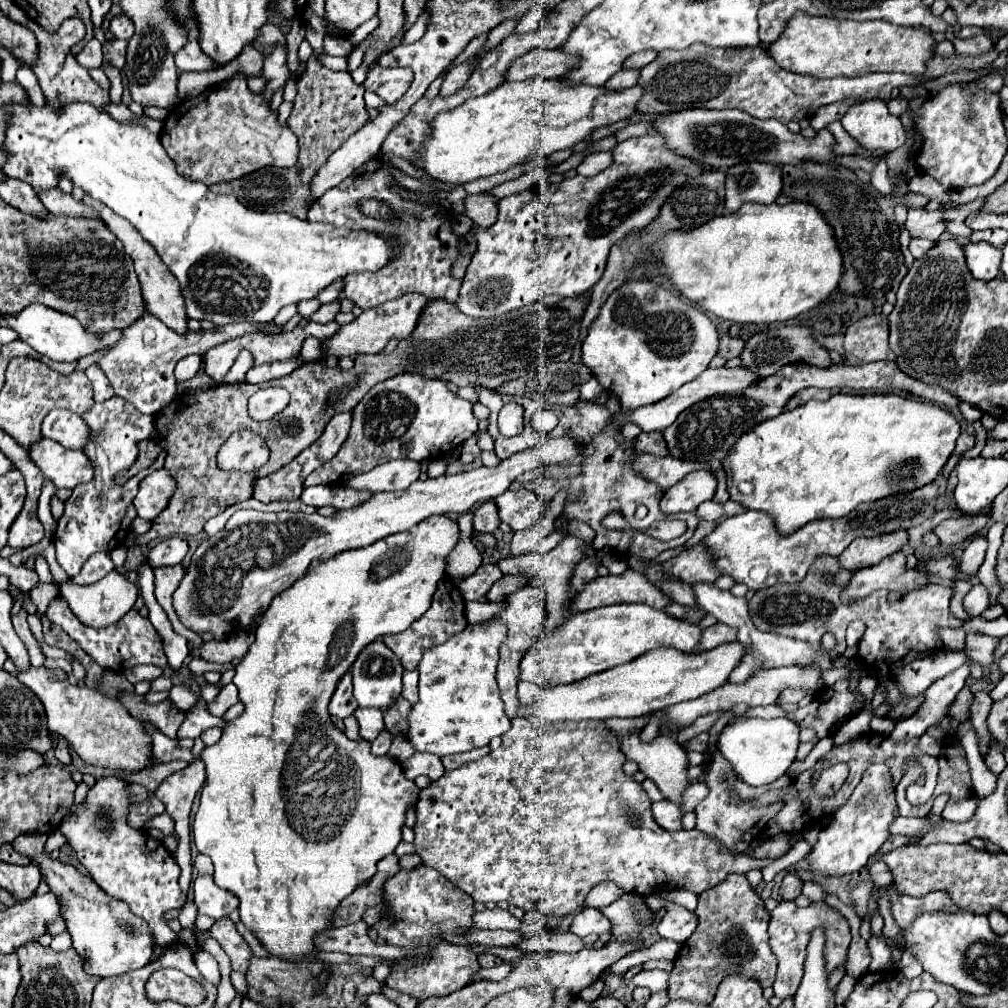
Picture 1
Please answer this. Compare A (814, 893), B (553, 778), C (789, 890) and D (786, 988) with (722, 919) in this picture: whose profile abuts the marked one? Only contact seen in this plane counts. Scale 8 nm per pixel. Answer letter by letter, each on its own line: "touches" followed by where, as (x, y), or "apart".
A: apart
B: touches (722, 880)
C: apart
D: touches (772, 950)

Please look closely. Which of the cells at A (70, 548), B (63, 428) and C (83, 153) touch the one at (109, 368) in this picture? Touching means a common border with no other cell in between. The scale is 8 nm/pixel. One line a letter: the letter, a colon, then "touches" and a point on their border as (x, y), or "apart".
A: touches (133, 405)
B: apart
C: touches (242, 321)

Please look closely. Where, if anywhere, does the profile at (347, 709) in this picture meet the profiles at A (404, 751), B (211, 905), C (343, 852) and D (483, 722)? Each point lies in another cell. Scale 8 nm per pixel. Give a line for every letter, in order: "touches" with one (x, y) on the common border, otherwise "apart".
A: apart
B: apart
C: touches (333, 691)
D: apart

